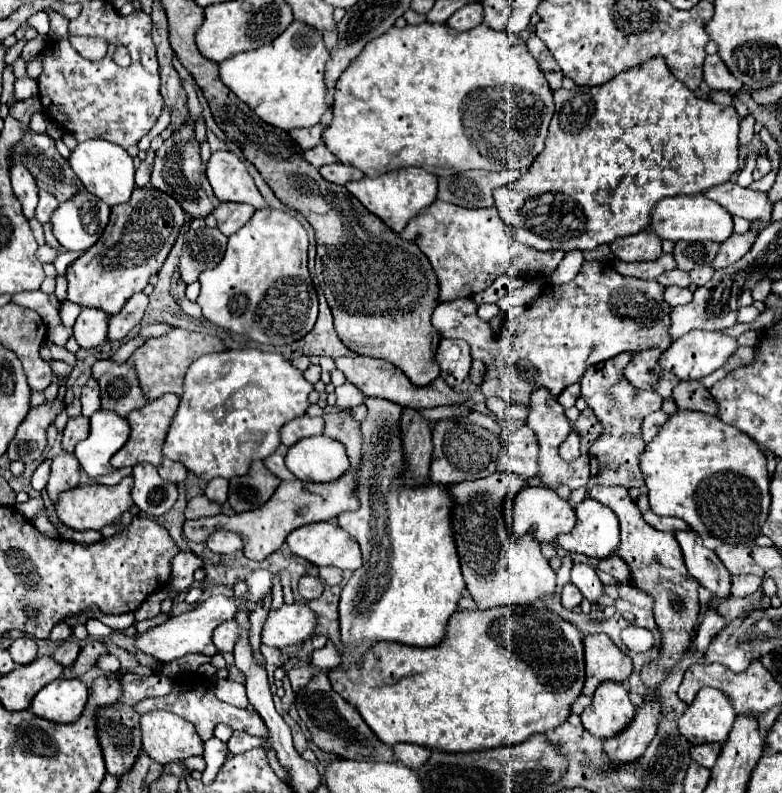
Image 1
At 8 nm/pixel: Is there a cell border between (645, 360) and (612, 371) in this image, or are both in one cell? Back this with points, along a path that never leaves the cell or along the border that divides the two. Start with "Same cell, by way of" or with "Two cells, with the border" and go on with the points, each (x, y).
Two cells, with the border (632, 354), (632, 360), (626, 365), (623, 372), (627, 382), (630, 382), (631, 386), (634, 386), (636, 389), (659, 393), (663, 398)

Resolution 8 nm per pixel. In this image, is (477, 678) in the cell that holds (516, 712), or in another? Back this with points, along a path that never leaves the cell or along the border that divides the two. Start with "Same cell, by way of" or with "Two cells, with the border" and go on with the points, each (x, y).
Same cell, by way of (513, 688)

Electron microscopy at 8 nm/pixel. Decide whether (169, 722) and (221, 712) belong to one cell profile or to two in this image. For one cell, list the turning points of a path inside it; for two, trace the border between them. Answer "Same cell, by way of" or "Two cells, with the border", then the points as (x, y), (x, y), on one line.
Two cells, with the border (141, 714), (156, 709), (166, 709), (166, 711), (176, 713), (176, 715), (184, 717), (184, 719), (194, 724), (195, 730), (204, 742)

